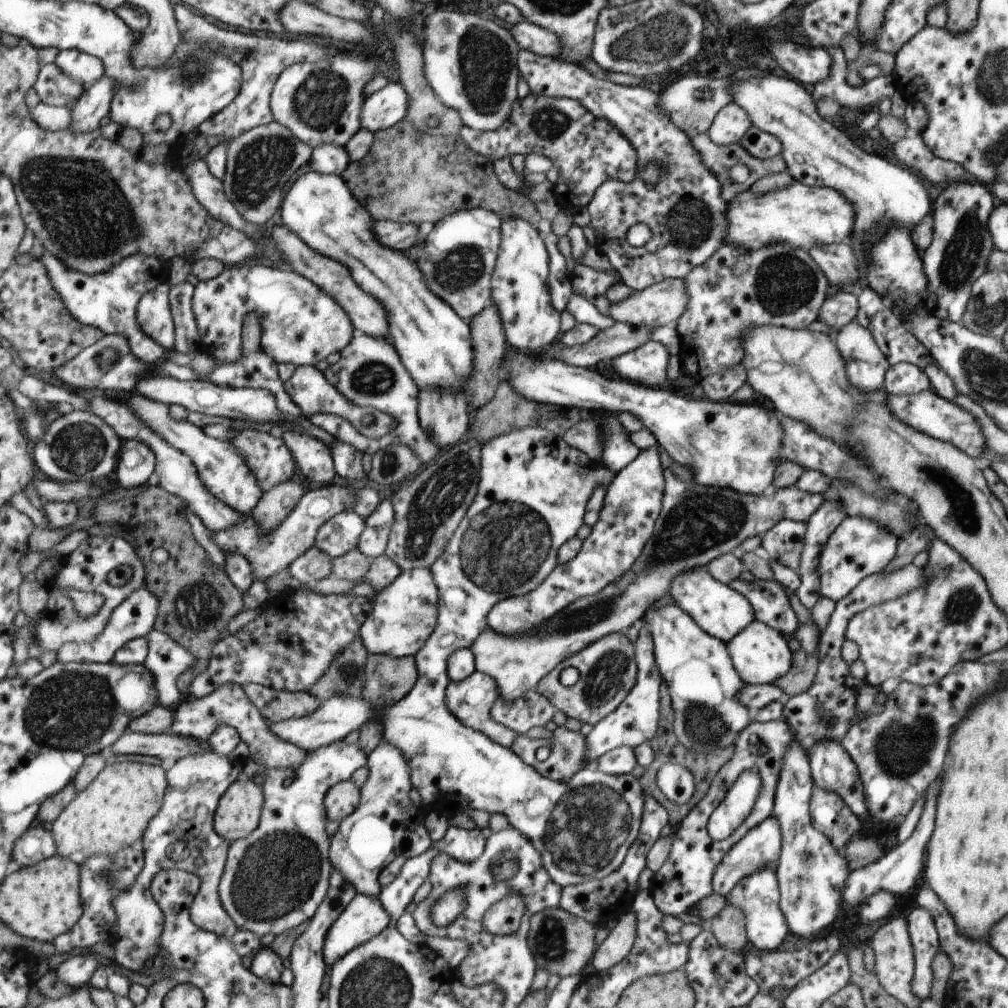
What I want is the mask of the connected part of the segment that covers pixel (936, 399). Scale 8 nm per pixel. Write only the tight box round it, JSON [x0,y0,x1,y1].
[888,390,985,461]

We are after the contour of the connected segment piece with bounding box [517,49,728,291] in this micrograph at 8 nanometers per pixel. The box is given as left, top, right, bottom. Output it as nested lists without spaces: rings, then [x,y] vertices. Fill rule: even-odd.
[[[524,49],[518,51],[517,69],[520,71],[521,79],[527,83],[533,95],[575,100],[596,118],[605,119],[611,123],[635,148],[636,170],[643,170],[648,163],[661,168],[661,174],[655,186],[647,188],[639,178],[629,183],[609,180],[597,188],[592,201],[586,206],[590,219],[588,226],[595,235],[596,251],[607,258],[610,266],[619,274],[623,284],[633,291],[641,291],[670,277],[683,279],[693,268],[704,265],[720,249],[728,232],[728,220],[726,218],[727,204],[720,198],[719,182],[703,166],[701,156],[691,145],[688,136],[675,127],[661,110],[659,93],[651,92],[648,88],[641,88],[641,86],[634,88],[619,86],[607,79],[599,79],[591,75],[577,64],[558,62],[551,57],[535,55]],[[637,223],[645,224],[652,236],[644,246],[634,248],[627,244],[626,233]]]

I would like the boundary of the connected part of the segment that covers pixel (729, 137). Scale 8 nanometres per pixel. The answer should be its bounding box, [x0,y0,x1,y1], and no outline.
[706,103,749,146]

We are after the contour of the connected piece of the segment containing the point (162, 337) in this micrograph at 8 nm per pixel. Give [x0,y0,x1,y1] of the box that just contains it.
[136,282,176,351]

